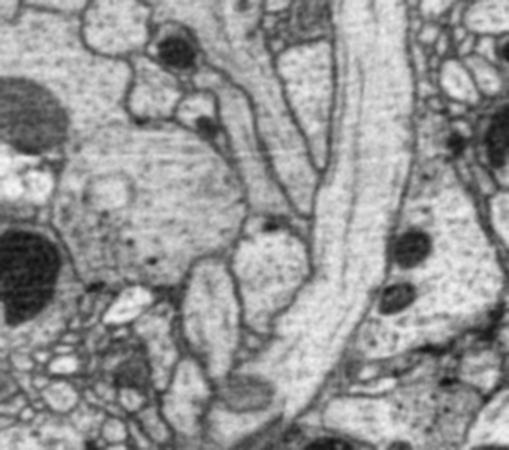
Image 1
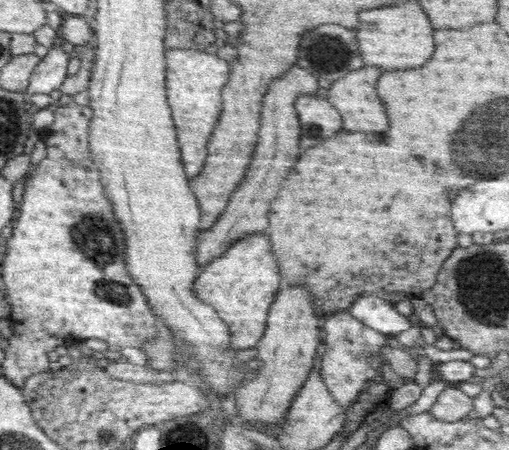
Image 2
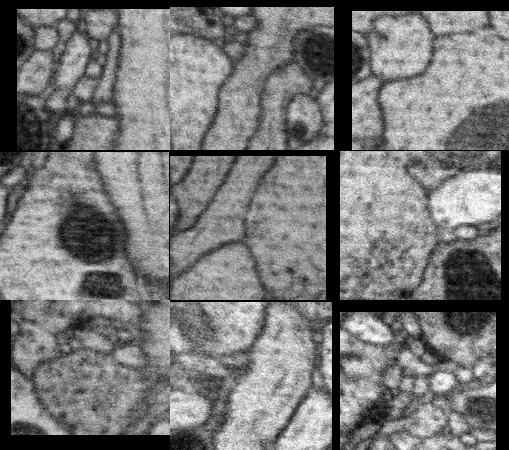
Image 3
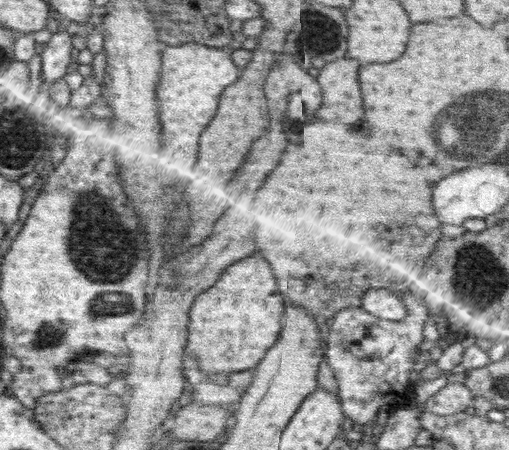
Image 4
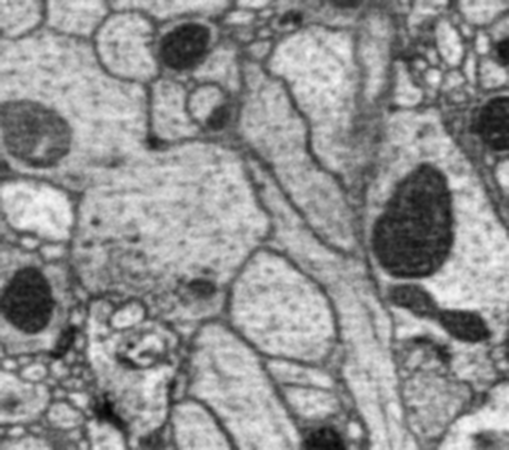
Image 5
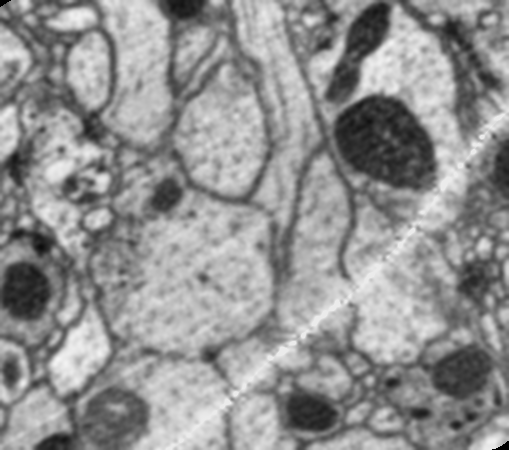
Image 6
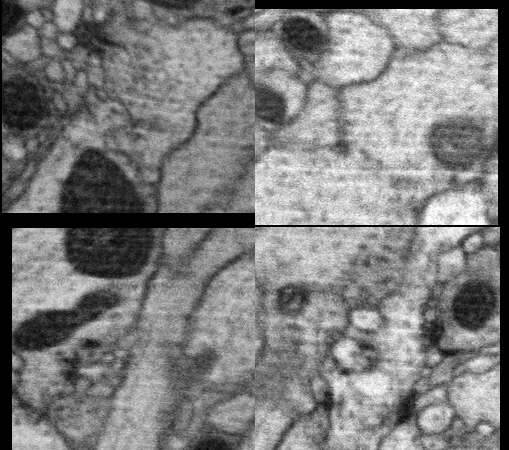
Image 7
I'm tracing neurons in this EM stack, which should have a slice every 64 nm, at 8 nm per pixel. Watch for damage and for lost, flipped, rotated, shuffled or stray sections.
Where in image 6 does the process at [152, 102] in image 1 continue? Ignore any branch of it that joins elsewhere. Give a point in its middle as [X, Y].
[239, 364]

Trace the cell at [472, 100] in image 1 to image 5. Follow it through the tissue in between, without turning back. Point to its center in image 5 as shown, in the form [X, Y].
[450, 47]

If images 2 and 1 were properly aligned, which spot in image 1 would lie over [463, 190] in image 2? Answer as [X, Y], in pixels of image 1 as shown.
[51, 164]

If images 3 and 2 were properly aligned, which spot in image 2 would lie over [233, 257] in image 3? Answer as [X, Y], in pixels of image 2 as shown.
[250, 257]

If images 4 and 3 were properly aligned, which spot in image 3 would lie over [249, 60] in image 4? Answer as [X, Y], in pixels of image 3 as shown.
[248, 55]

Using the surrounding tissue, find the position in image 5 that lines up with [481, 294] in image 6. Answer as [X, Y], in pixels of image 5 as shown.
[410, 44]

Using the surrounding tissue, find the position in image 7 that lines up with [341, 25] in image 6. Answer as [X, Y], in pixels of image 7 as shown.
[65, 350]

